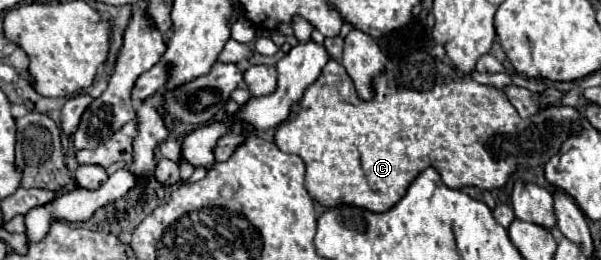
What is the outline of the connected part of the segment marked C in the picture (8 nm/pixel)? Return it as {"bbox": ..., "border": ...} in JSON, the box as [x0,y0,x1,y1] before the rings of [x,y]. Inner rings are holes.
{"bbox":[275,51,583,213],"border":[[[423,51],[397,59],[395,63],[389,61],[385,71],[373,81],[375,97],[371,101],[357,99],[357,93],[343,97],[339,93],[343,73],[345,69],[331,61],[319,79],[305,91],[299,103],[299,115],[281,123],[275,133],[275,143],[281,151],[301,151],[299,155],[307,167],[307,191],[325,207],[347,203],[375,213],[389,211],[405,195],[409,183],[431,165],[441,173],[445,185],[451,189],[463,189],[467,185],[499,189],[505,187],[509,175],[519,167],[545,165],[553,155],[557,155],[567,137],[583,131],[581,113],[575,107],[549,105],[537,115],[521,119],[503,91],[493,85],[481,85],[467,75],[459,75],[453,65]],[[327,75],[339,75],[339,83],[331,87]]]}

